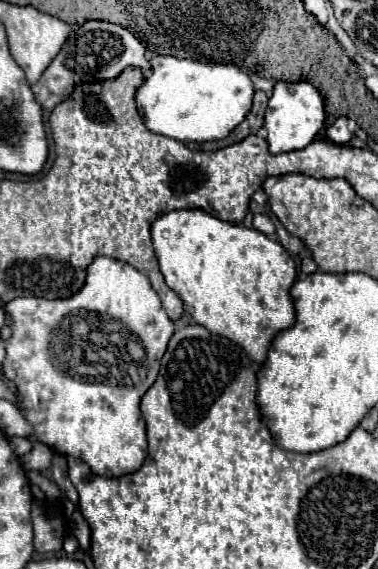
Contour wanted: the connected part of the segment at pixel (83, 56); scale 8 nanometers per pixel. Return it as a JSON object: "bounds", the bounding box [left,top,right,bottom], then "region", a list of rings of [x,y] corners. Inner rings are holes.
{"bounds":[32,22,150,110],"region":[[[86,22],[84,26],[76,28],[66,44],[62,46],[60,54],[52,60],[52,64],[46,68],[42,78],[32,86],[32,92],[42,108],[52,110],[66,94],[70,94],[70,86],[74,86],[80,80],[92,82],[102,78],[116,78],[126,66],[138,66],[142,70],[150,70],[150,62],[146,58],[146,48],[134,38],[126,28],[110,22]],[[98,50],[102,54],[108,54],[110,62],[98,62]]]}

